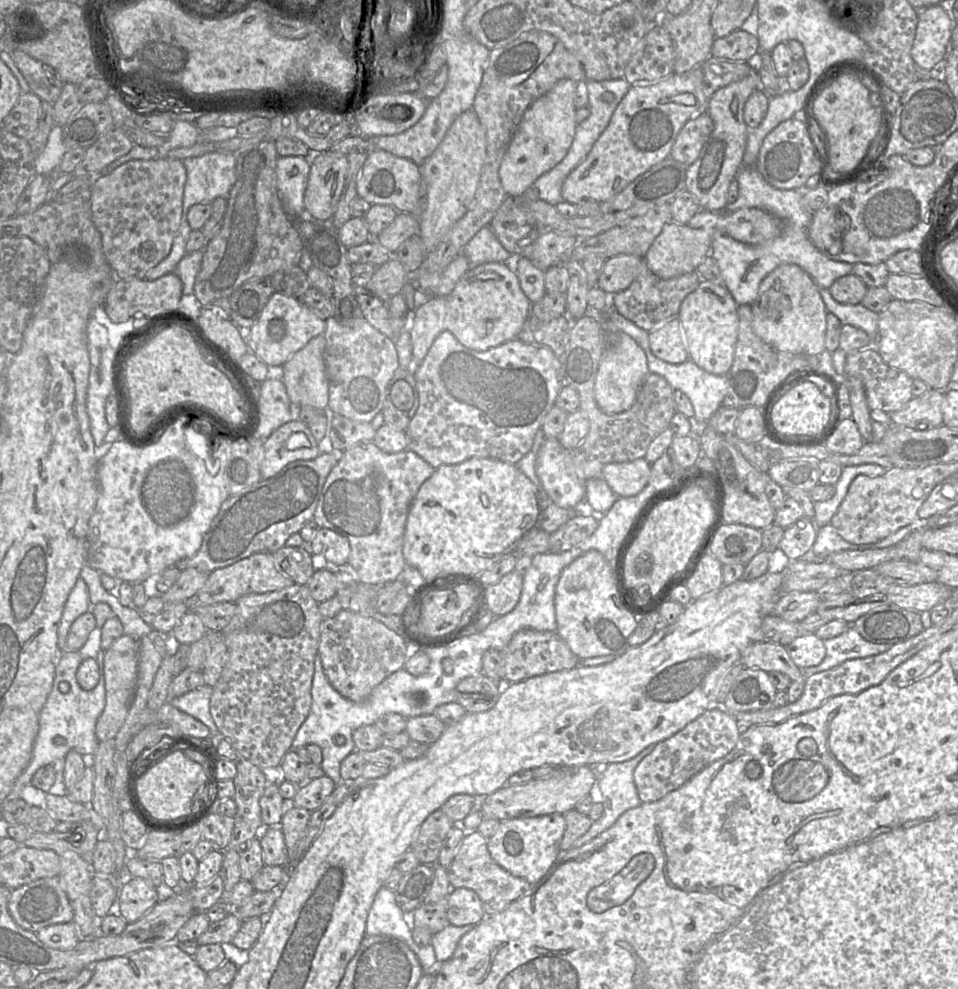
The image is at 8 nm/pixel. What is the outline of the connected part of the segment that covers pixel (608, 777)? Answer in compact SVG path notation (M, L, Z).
M651 744L628 761L611 763L600 768L597 788L603 804L603 814L592 823L584 835L573 843L572 848L588 843L610 828L624 812L640 805L633 773L641 759L654 747L655 745Z

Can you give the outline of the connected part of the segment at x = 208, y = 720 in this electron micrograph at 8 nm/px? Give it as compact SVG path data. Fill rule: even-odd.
M204 685L182 696L170 698L167 702L202 722L208 727L210 736L218 740L221 738L221 733L215 725L210 713L212 692L213 687Z

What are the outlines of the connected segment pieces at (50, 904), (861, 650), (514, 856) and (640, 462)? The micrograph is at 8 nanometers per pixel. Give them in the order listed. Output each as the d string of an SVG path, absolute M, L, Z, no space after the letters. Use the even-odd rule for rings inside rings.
M57 876L12 889L8 911L19 926L34 933L43 927L74 919L73 908Z
M851 625L842 634L823 640L826 656L814 667L799 668L804 678L841 665L851 659L866 658L887 651L888 644L875 644L865 640Z
M560 813L503 820L488 838L488 851L493 860L507 872L536 885L562 852L560 844L565 827L564 814Z
M639 458L608 463L602 468L601 477L618 498L625 498L639 494L648 485L650 472L651 464L645 458Z

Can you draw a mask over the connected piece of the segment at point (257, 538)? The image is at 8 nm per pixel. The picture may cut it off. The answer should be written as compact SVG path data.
M331 451L331 452L322 452L320 453L316 458L311 460L297 460L293 461L289 464L287 464L277 475L267 479L267 480L261 480L260 482L244 489L239 494L229 496L221 505L220 510L216 517L214 518L209 530L204 535L202 544L200 549L197 551L197 553L189 558L185 558L180 560L176 563L175 567L180 569L181 571L186 568L195 568L201 571L205 571L207 573L211 573L212 571L220 568L224 568L226 566L232 565L236 563L237 561L240 561L244 558L247 558L255 553L274 553L280 548L285 546L286 541L288 538L298 533L301 528L305 525L305 523L311 521L313 519L314 512L316 510L323 486L325 484L325 481L327 479L327 476L329 475L332 468L337 464L340 458L340 454L338 452L343 451Z

